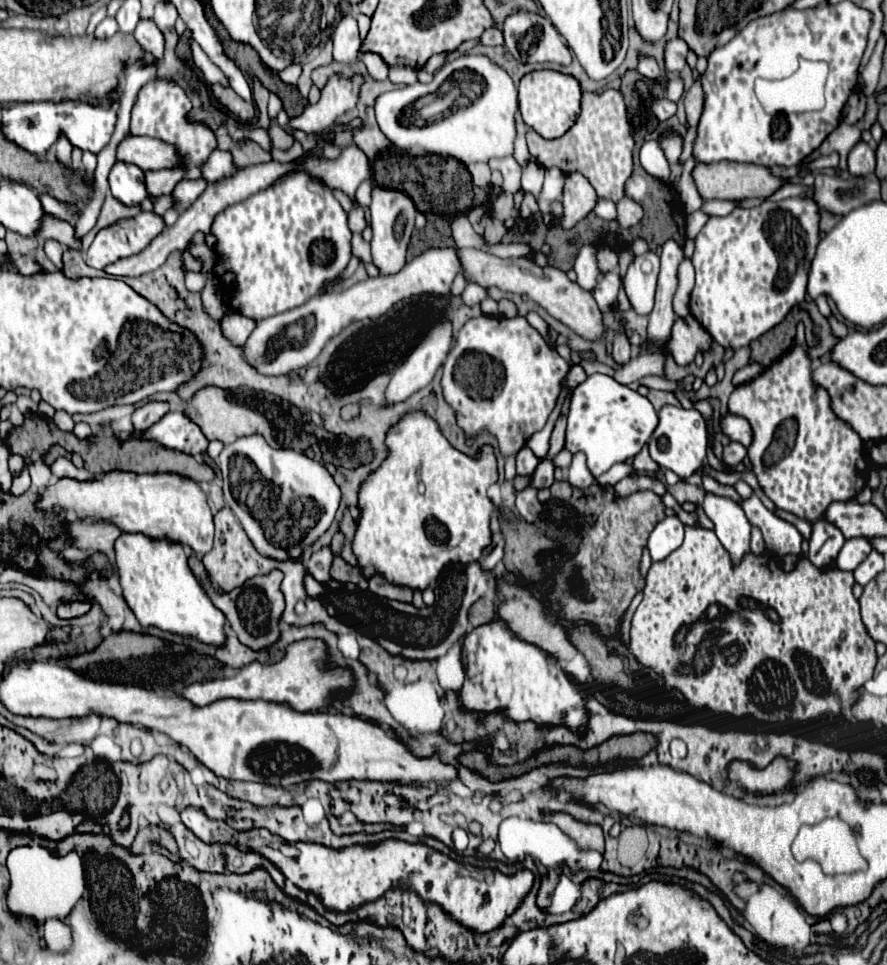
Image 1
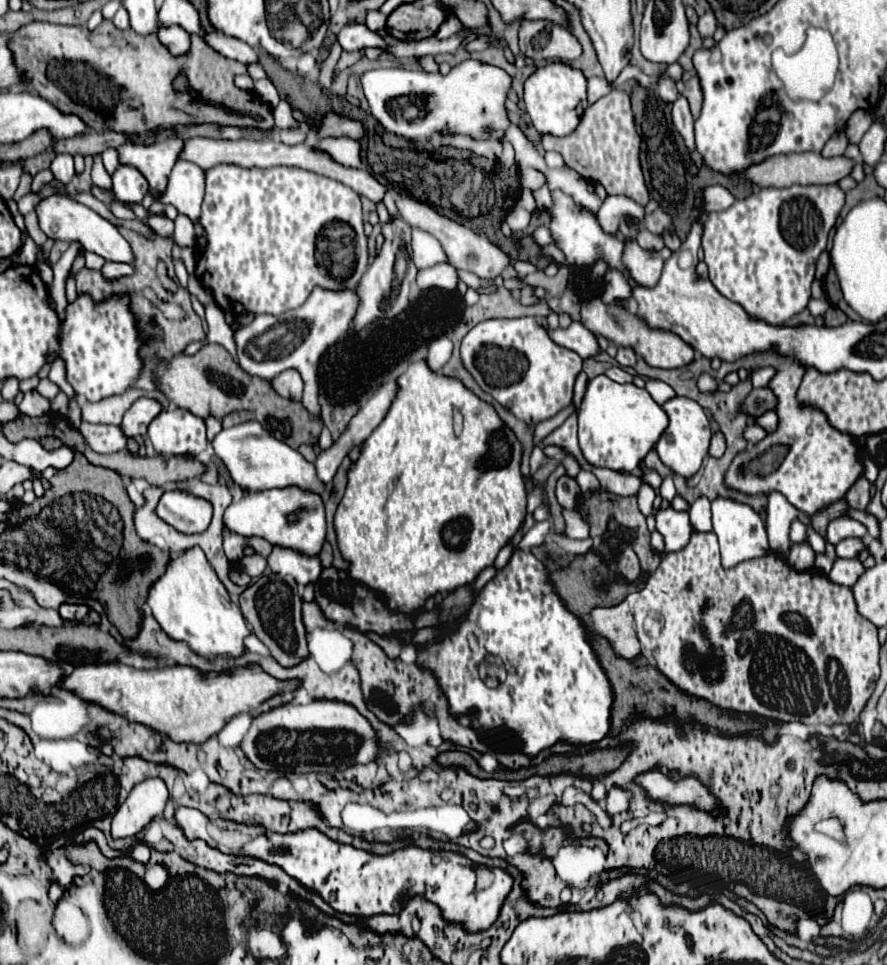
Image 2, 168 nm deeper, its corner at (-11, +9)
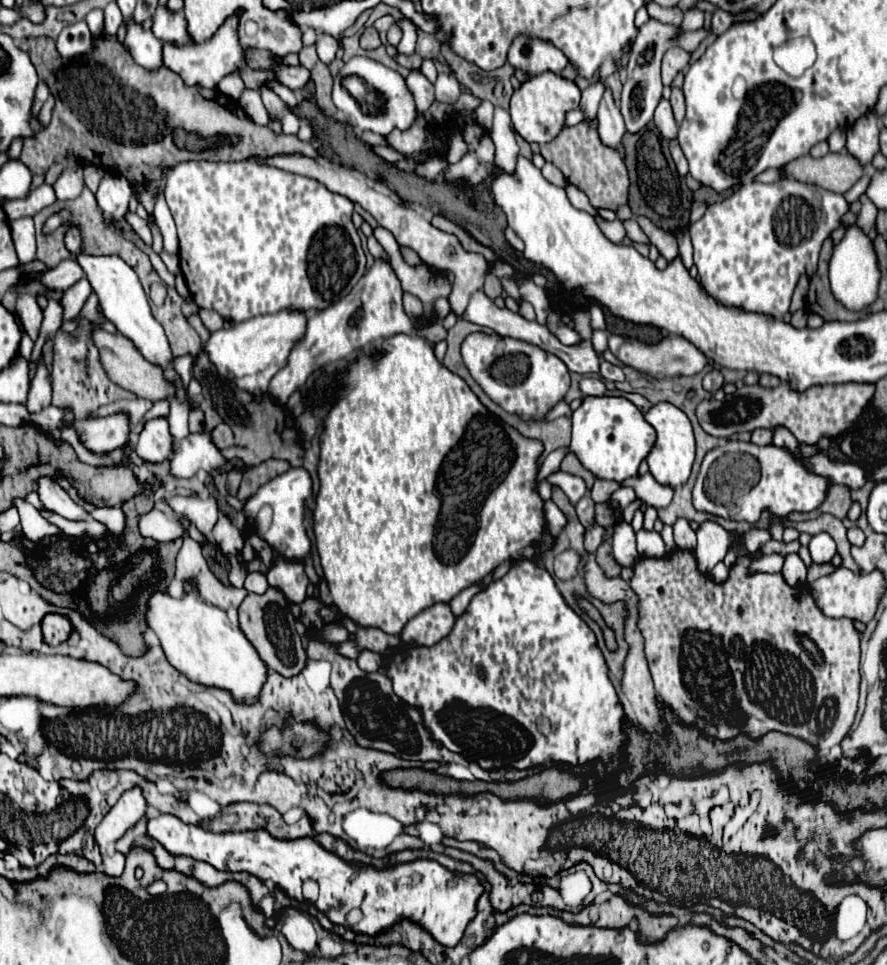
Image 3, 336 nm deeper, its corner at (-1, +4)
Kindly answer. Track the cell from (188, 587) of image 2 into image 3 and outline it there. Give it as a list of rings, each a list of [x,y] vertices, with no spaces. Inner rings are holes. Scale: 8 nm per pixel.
[[[189,584],[185,588],[185,594],[181,598],[173,598],[167,592],[155,592],[149,598],[149,608],[147,608],[147,626],[159,636],[161,648],[169,660],[171,666],[175,666],[179,672],[183,672],[189,680],[199,682],[203,686],[215,686],[215,688],[223,688],[229,690],[233,694],[233,698],[237,702],[255,702],[261,686],[267,678],[267,668],[263,664],[263,660],[259,658],[257,650],[251,646],[251,642],[245,638],[245,634],[241,632],[239,626],[233,626],[225,612],[219,610],[213,604],[207,604],[205,600],[201,600],[199,592],[197,592],[197,584]]]

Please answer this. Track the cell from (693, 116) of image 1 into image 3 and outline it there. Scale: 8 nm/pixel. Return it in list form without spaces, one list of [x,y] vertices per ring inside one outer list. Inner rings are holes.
[[[673,88],[671,92],[671,106],[673,106],[673,114],[677,124],[681,124],[681,120],[685,118],[685,96],[681,88]]]

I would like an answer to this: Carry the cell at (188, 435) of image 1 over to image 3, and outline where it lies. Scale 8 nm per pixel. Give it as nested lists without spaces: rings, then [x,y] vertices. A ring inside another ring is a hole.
[[[153,418],[141,430],[135,452],[147,462],[163,462],[173,456],[173,440],[167,418]]]

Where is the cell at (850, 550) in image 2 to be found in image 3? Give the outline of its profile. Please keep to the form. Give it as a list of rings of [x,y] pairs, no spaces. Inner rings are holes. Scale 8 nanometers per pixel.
[[[821,532],[821,534],[817,534],[817,536],[813,536],[813,538],[811,538],[809,554],[811,554],[813,562],[817,562],[817,564],[831,562],[831,558],[835,556],[835,552],[837,552],[835,540],[833,540],[829,534]]]

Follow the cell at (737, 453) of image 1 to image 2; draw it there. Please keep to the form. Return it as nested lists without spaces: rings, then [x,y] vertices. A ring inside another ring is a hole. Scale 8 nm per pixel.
[[[749,423],[749,425],[747,425],[747,431],[745,431],[745,439],[747,439],[747,441],[757,443],[757,441],[765,439],[765,435],[767,435],[767,431],[765,431],[761,425],[757,425],[757,423]]]

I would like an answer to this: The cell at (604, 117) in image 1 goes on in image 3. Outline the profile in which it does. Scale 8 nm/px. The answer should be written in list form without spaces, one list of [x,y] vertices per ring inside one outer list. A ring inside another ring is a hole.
[[[597,118],[583,120],[577,126],[565,126],[555,140],[541,146],[541,154],[547,162],[555,164],[563,172],[569,184],[579,186],[595,208],[609,208],[617,212],[627,204],[627,166],[623,162],[623,156],[617,156],[613,148],[605,148],[605,144],[601,144],[601,138],[597,136]]]

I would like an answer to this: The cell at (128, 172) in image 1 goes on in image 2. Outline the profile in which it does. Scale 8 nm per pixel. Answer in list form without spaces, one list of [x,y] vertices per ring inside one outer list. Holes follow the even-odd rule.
[[[129,165],[117,167],[117,171],[111,175],[111,179],[113,179],[111,191],[113,191],[115,199],[121,203],[141,203],[149,191],[145,177],[135,167],[129,167]]]

